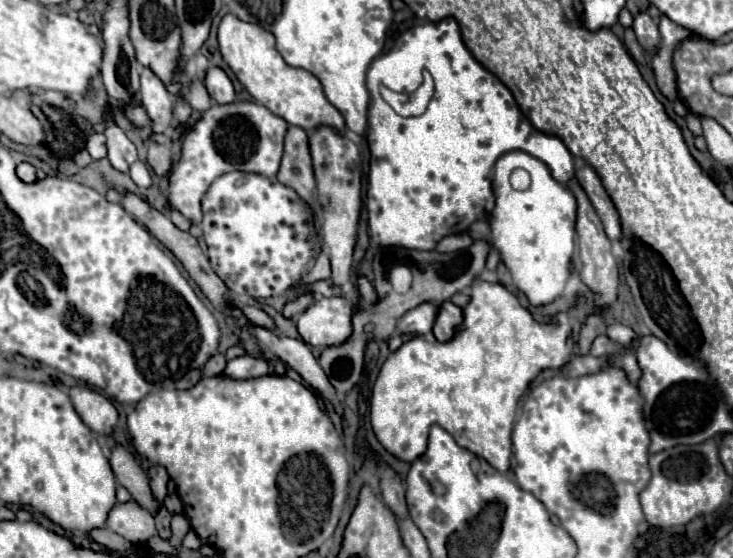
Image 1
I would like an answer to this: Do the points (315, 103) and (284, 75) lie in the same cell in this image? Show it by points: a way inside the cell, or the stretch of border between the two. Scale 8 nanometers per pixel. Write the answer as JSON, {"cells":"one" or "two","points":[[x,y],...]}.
{"cells":"one","points":[[309,95]]}

